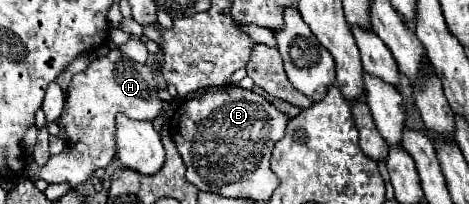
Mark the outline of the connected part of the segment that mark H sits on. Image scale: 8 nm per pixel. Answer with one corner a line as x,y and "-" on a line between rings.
112,49
108,55
98,57
86,71
72,77
62,113
62,125
68,135
66,151
52,155
44,167
28,163
28,175
36,175
48,183
70,183
78,187
90,179
92,171
106,167
114,159
114,117
126,113
130,119
154,121
162,111
162,99
158,97
156,73
142,63
128,59
122,51

